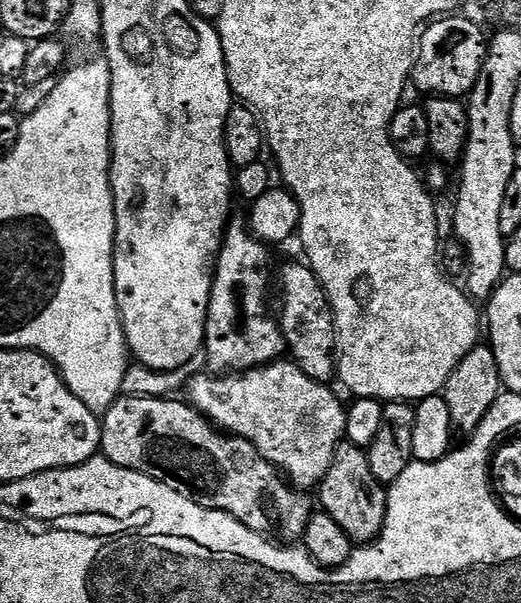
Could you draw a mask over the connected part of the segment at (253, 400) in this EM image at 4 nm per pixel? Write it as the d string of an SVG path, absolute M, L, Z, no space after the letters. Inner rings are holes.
M282 358L263 368L240 374L198 374L187 385L188 403L209 419L214 428L230 435L242 436L267 462L281 469L290 484L302 490L316 489L331 470L335 450L345 440L346 405L332 392L329 384L307 378L296 364Z

